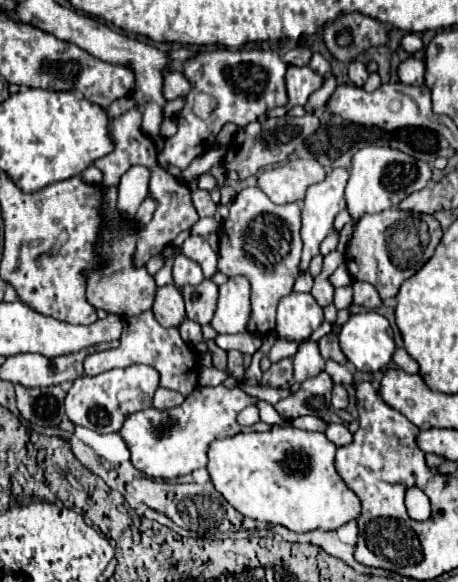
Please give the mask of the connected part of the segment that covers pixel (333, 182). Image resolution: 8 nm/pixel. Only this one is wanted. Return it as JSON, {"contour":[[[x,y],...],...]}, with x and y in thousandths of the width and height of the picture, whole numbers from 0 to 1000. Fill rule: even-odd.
{"contour":[[[729,289],[721,299],[712,299],[712,306],[703,313],[681,316],[668,330],[668,340],[659,344],[659,395],[655,395],[655,405],[659,405],[659,416],[664,416],[659,447],[655,447],[655,464],[659,467],[672,464],[672,454],[677,454],[681,440],[690,440],[699,433],[703,412],[729,395],[725,392],[729,371],[755,357],[755,344],[751,344],[755,313],[760,313],[760,292]]]}

